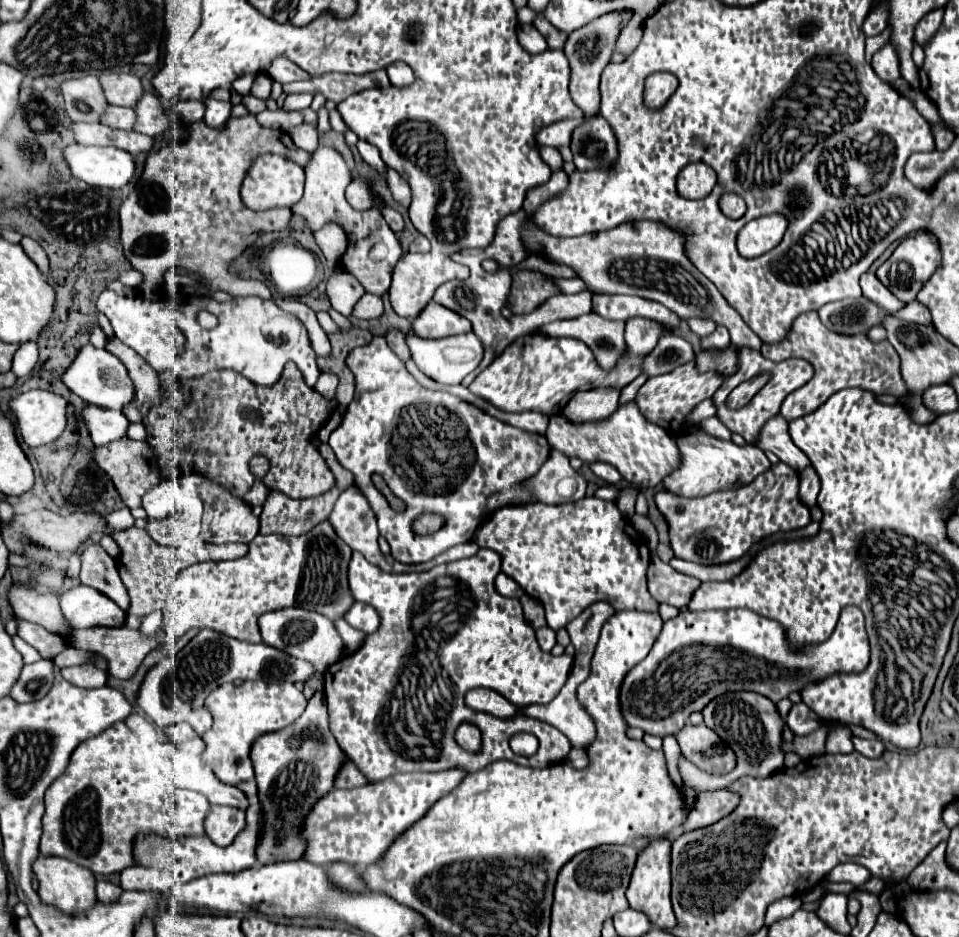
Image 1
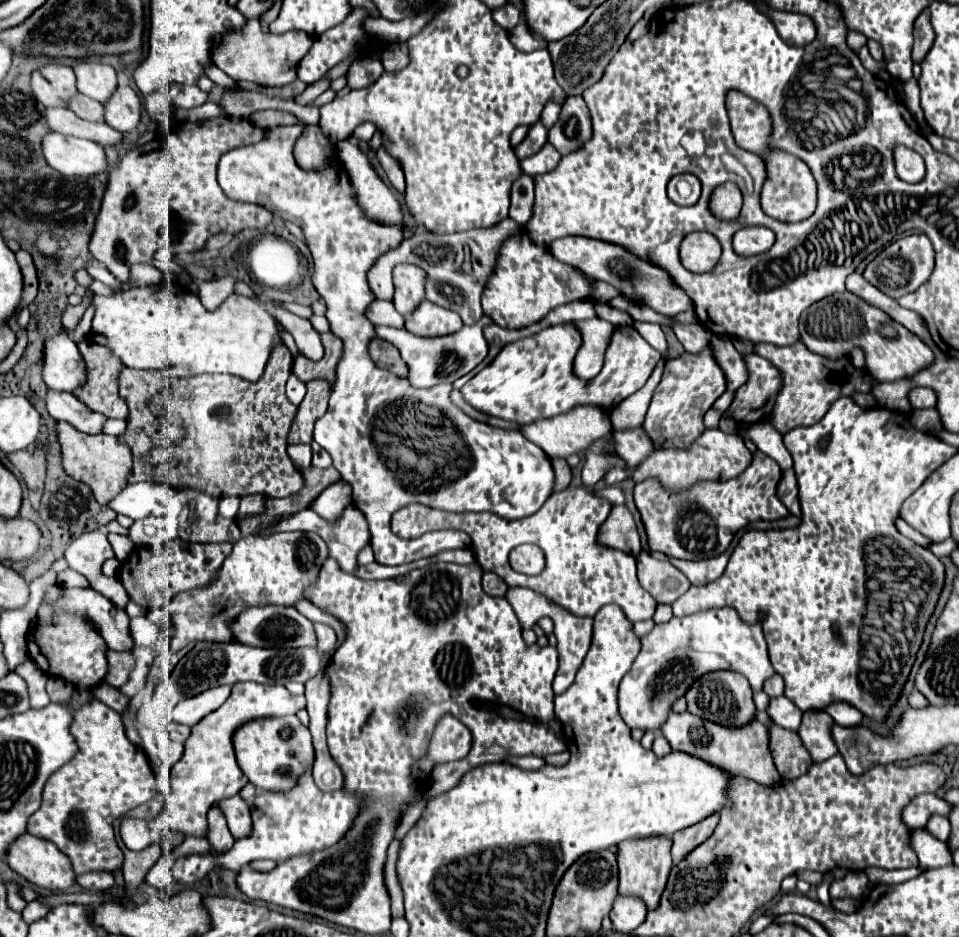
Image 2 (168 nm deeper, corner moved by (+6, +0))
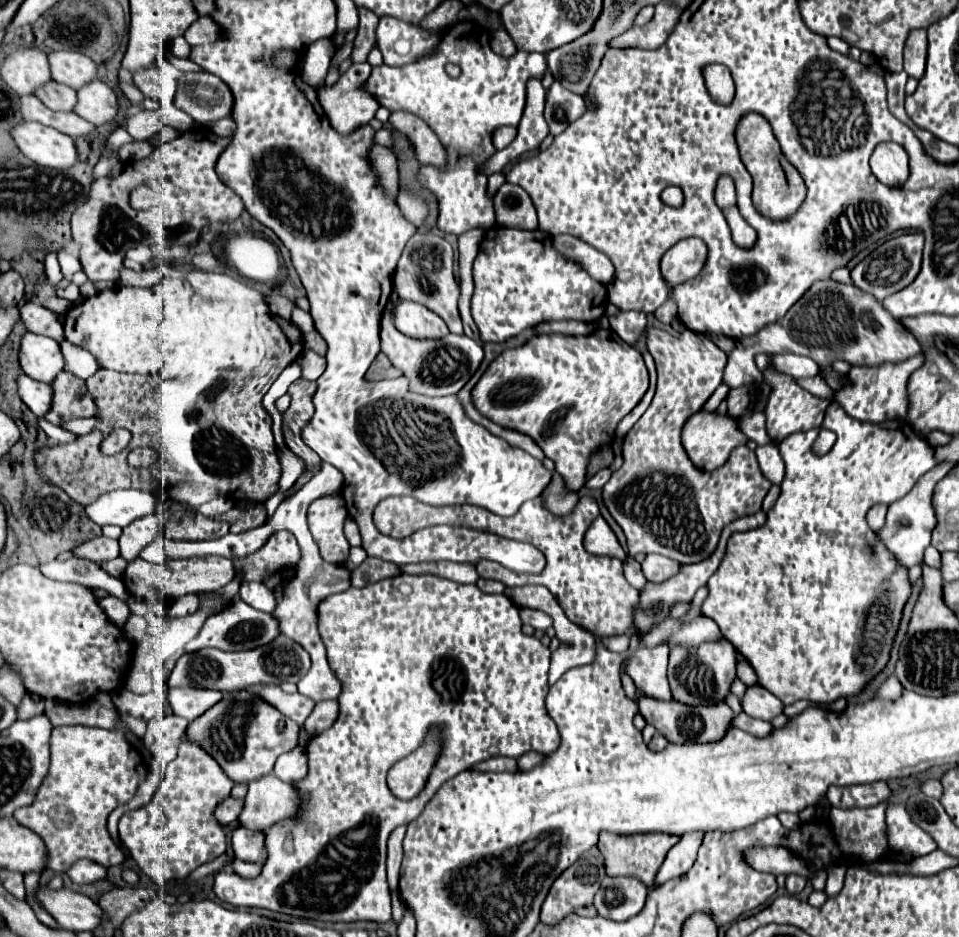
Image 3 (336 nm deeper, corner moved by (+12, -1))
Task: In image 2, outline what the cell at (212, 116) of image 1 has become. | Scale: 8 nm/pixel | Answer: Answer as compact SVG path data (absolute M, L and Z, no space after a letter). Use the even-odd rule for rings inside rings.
M170 86L170 96L172 102L182 108L194 108L208 100L208 92L202 92L198 86Z

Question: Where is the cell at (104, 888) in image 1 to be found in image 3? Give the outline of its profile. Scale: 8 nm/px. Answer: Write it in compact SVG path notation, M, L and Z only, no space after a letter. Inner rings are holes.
M80 859L78 863L74 863L74 867L70 867L68 877L74 883L94 883L94 881L102 881L106 879L106 867L92 863L88 859Z

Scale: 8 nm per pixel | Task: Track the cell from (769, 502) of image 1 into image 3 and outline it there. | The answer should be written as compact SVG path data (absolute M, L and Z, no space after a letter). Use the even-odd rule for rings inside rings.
M648 329L648 351L652 353L658 369L656 395L646 413L636 421L636 425L624 439L624 465L618 471L614 471L610 481L606 483L604 503L616 519L616 523L626 533L630 557L638 553L658 553L682 565L698 563L710 557L710 553L714 553L720 533L730 521L754 515L762 509L762 501L772 483L762 475L754 451L746 445L736 447L728 463L718 471L698 471L682 447L680 435L686 421L692 417L692 413L698 413L704 407L708 397L722 383L726 353L718 345L714 345L710 337L698 335L688 329L680 335L670 335L662 329Z

